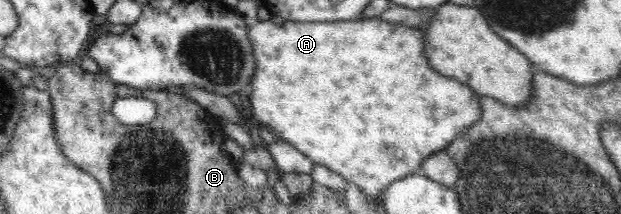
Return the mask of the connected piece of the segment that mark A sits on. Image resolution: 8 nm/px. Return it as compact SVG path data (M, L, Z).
M355 18L337 21L299 22L299 21L257 21L249 25L249 41L253 43L253 53L256 56L257 68L249 82L251 93L249 100L252 108L251 125L257 130L259 126L266 126L273 134L280 139L289 142L297 150L309 156L314 163L321 164L345 177L367 195L377 198L383 189L396 180L405 176L417 173L417 168L423 164L423 160L432 154L443 151L447 144L451 144L465 128L479 123L481 120L480 95L469 85L463 84L454 78L445 78L439 72L431 70L427 62L427 55L423 54L425 48L425 36L418 28L399 25L373 18Z

